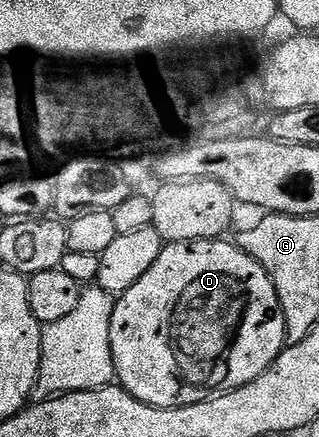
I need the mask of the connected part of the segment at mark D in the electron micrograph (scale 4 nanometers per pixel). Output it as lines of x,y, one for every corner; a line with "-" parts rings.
224,237
195,239
189,243
165,245
158,261
154,261
154,265
150,265
150,270
136,284
130,285
130,289
126,289
124,295
116,299
116,308
113,311
113,319
110,321
109,335
115,378
118,380
119,386
123,387
125,391
129,391
138,401
162,409
205,403
213,395
223,395
226,391
233,391
250,381
254,381
254,377
258,377
263,371
268,370
269,365
284,350
286,346
286,321
282,313
282,305
278,301
278,293
274,289
266,269
262,269
262,265
258,265
258,261
254,261
254,257
250,257
241,247
237,247
235,242
228,240
227,243
226,240
227,238

